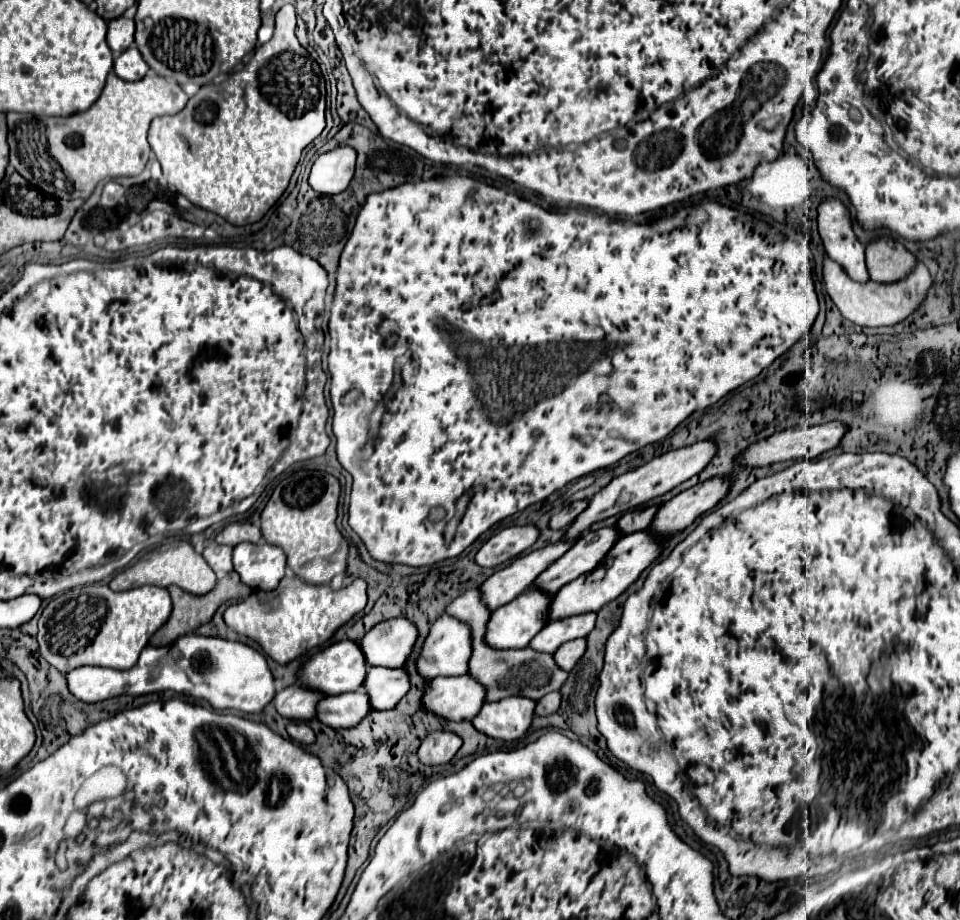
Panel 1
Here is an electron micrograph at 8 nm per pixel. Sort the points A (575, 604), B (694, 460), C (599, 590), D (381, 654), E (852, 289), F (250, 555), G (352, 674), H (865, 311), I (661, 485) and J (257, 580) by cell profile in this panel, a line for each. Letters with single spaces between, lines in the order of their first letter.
A C
B I
D
E H
F J
G

